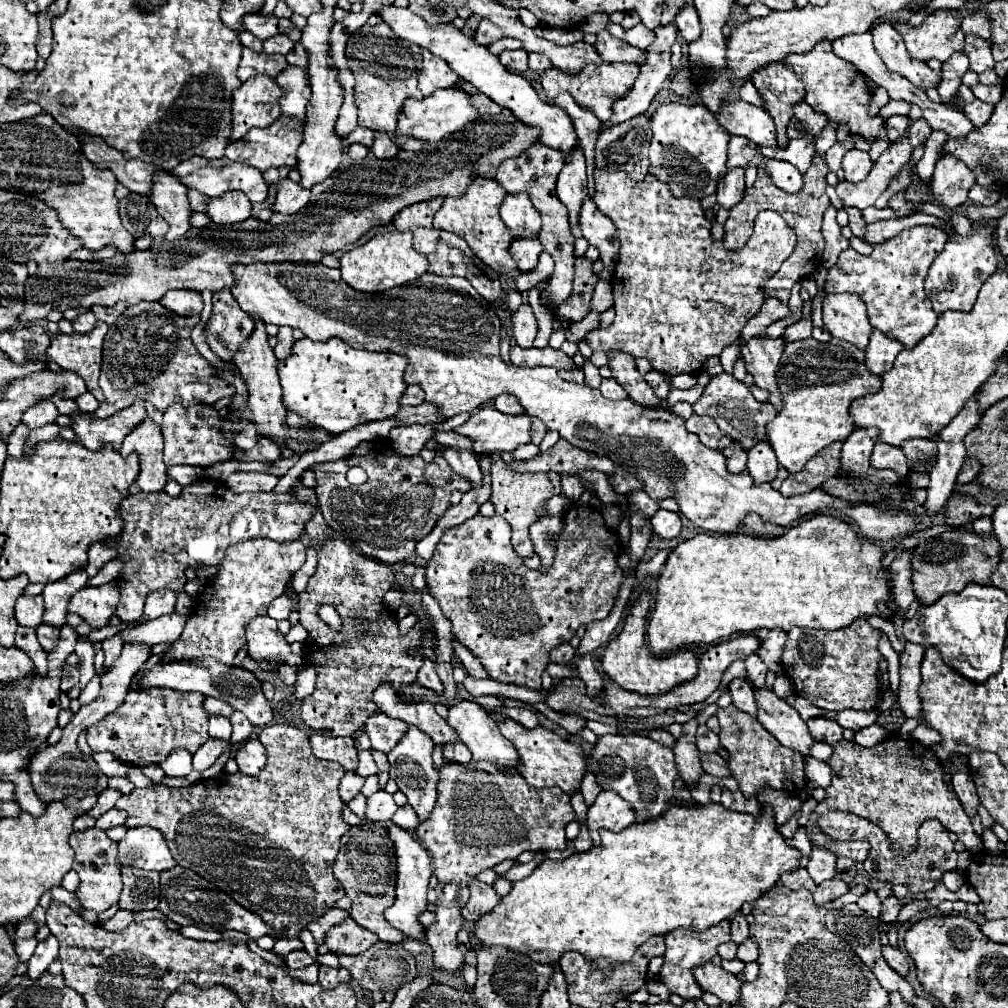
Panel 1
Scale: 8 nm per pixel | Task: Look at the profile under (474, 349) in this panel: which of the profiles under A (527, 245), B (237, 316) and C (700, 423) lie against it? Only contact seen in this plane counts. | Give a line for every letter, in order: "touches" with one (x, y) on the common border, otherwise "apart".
A: apart
B: touches (239, 305)
C: touches (699, 439)

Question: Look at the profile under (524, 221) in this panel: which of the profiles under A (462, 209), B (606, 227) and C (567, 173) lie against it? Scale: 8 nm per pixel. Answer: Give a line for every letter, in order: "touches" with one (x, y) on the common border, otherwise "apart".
A: touches (503, 220)
B: apart
C: apart

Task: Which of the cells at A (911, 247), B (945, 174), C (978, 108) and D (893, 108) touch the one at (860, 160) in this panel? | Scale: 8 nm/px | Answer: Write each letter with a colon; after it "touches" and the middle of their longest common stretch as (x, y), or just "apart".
A: apart
B: apart
C: apart
D: apart

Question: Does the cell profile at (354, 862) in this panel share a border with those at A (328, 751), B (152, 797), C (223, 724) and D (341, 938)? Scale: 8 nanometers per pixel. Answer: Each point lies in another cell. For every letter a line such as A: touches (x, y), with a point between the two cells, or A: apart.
A: apart
B: touches (335, 859)
C: apart
D: touches (364, 926)

